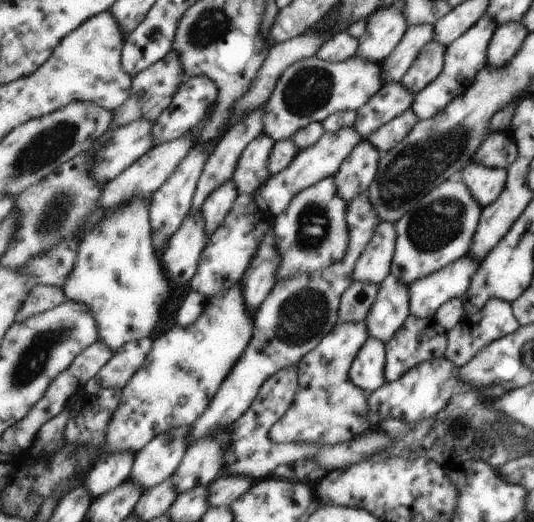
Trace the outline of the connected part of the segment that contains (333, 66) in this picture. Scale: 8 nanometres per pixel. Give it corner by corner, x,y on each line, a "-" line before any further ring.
316,54
307,57
298,63
292,64
277,80
274,91
267,104
261,108
262,131
272,141
289,140
298,130
305,128
312,122
322,123
333,113
345,111
356,111
361,108
378,90
381,88
379,63
364,61
359,57
353,56
346,61
332,63
322,61

